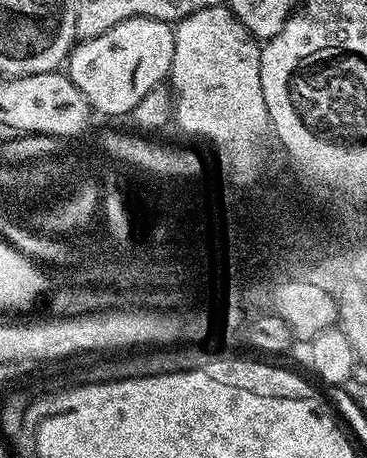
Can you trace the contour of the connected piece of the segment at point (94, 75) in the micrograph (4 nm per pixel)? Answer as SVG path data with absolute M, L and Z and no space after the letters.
M129 18L95 38L83 38L70 51L68 77L86 97L91 111L129 115L152 88L167 81L172 52L174 26L155 18Z

